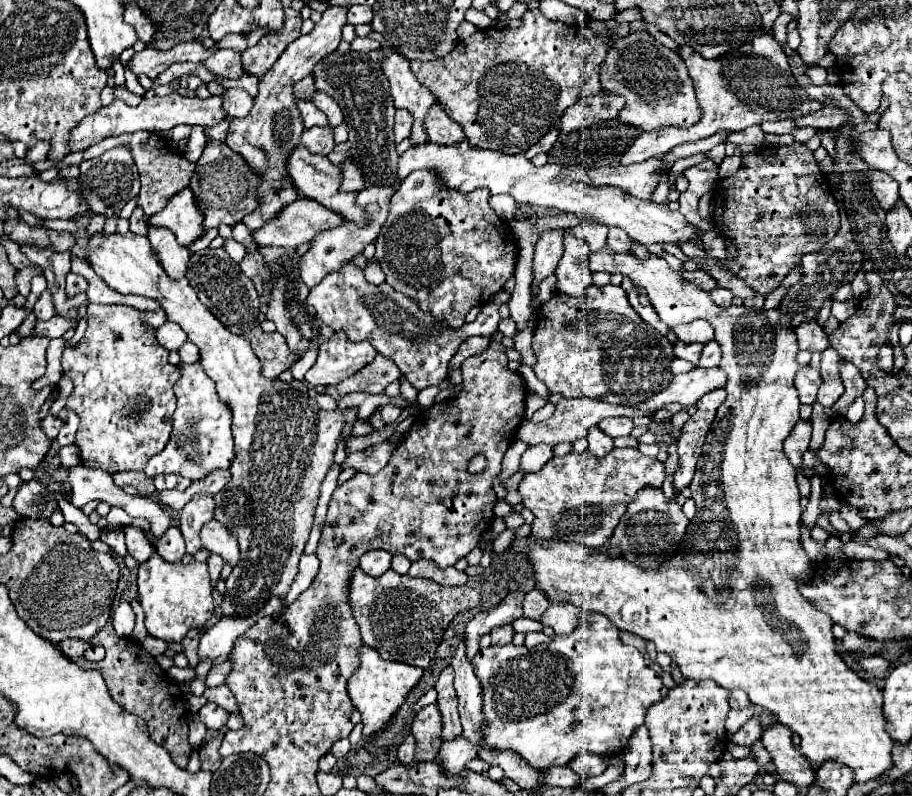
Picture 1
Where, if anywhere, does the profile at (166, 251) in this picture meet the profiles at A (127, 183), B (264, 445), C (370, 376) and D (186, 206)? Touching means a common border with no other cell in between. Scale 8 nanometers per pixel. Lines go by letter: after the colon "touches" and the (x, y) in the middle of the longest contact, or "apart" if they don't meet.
A: apart
B: touches (159, 261)
C: apart
D: touches (173, 233)

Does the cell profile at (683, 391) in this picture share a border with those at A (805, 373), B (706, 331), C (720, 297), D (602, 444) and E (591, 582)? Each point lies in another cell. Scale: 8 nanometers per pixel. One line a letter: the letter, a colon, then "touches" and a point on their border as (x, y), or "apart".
A: apart
B: apart
C: apart
D: apart
E: touches (724, 375)

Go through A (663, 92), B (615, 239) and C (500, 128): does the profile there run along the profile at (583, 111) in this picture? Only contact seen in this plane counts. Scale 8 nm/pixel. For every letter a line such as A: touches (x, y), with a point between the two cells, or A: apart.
A: touches (617, 95)
B: apart
C: touches (575, 102)

